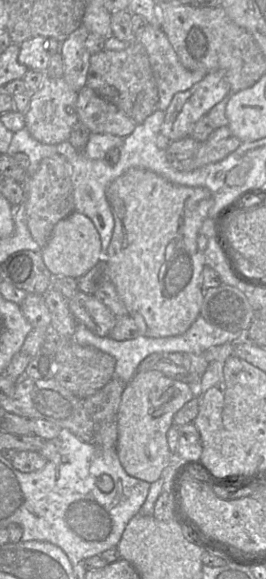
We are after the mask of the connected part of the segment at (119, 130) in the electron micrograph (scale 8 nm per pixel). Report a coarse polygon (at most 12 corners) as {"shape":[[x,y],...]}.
{"shape":[[86,85],[78,120],[92,133],[125,138],[137,125]]}

